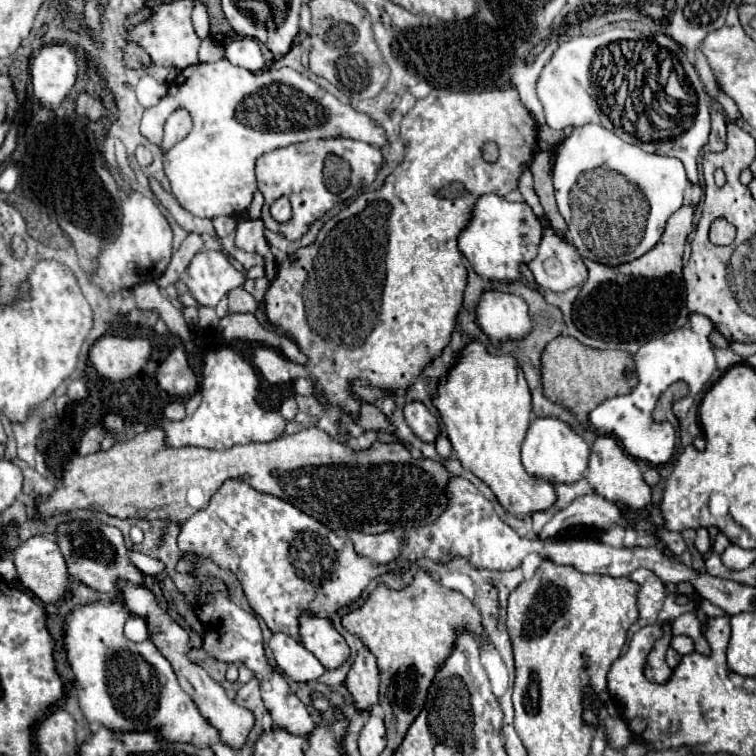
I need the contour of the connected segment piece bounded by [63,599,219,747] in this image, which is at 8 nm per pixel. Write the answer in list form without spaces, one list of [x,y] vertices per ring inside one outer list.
[[[119,599],[77,605],[65,617],[63,645],[87,721],[99,721],[113,731],[159,729],[165,741],[193,743],[197,747],[215,745],[219,733],[199,715],[193,699],[177,683],[171,663],[157,651],[153,641],[135,643],[125,637],[123,625],[129,617],[131,613]]]

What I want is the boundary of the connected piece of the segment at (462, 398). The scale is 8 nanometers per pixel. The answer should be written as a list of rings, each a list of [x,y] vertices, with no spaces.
[[[479,339],[469,341],[461,351],[457,363],[445,373],[445,377],[439,381],[437,389],[433,391],[433,405],[437,407],[447,437],[461,461],[461,465],[475,473],[479,479],[483,479],[491,491],[497,495],[499,503],[513,515],[525,517],[535,511],[549,509],[557,495],[553,485],[547,479],[535,479],[535,475],[527,475],[523,463],[521,463],[521,445],[531,421],[531,393],[527,387],[527,381],[521,371],[521,381],[519,381],[519,363],[515,363],[515,357],[509,353],[501,355],[491,355],[487,351],[487,345],[483,345]]]

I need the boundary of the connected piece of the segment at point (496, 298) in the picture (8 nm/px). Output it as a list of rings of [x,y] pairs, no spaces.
[[[495,289],[483,293],[477,305],[477,323],[491,341],[521,339],[531,329],[527,303],[517,295]]]

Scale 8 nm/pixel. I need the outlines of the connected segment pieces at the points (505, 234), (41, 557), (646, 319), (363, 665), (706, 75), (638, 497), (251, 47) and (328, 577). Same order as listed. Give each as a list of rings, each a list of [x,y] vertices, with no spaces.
[[[483,195],[475,205],[471,223],[459,235],[459,249],[479,277],[509,285],[521,281],[521,265],[535,259],[541,231],[541,221],[527,203],[511,203],[497,195]]]
[[[33,535],[31,539],[19,543],[13,551],[13,563],[17,567],[17,577],[21,585],[31,591],[35,597],[39,597],[43,603],[57,603],[67,589],[69,577],[67,577],[67,567],[65,559],[57,547],[57,543],[49,537],[43,535]]]
[[[683,205],[667,221],[661,241],[651,251],[647,251],[647,255],[631,263],[607,267],[587,259],[585,265],[589,269],[589,277],[575,301],[573,309],[575,325],[589,337],[603,341],[623,341],[623,343],[649,341],[683,327],[689,317],[689,311],[685,307],[683,251],[687,235],[693,231],[693,217],[695,217],[695,207]]]
[[[367,647],[357,651],[357,657],[345,677],[345,687],[355,699],[357,709],[367,709],[379,703],[379,669],[375,655]]]
[[[695,53],[695,69],[697,69],[697,73],[699,73],[699,77],[703,79],[703,83],[705,83],[705,87],[707,87],[707,93],[713,97],[713,95],[717,95],[717,87],[715,87],[715,77],[713,77],[713,71],[711,71],[711,67],[709,67],[709,63],[707,63],[707,59],[705,59],[705,55],[703,53]]]
[[[603,433],[597,435],[597,439],[591,447],[591,457],[589,457],[589,467],[587,467],[587,481],[595,489],[595,493],[603,495],[609,501],[621,501],[621,503],[629,505],[629,509],[633,513],[637,513],[641,507],[645,507],[645,503],[651,501],[651,489],[643,481],[639,463],[633,457],[629,457],[623,451],[623,447],[615,441],[615,437],[611,437],[611,435],[603,435]]]
[[[235,39],[227,45],[227,55],[225,55],[233,65],[245,67],[249,71],[259,71],[265,67],[265,55],[255,39]]]
[[[227,481],[213,497],[211,503],[187,519],[179,531],[179,549],[189,553],[199,553],[211,557],[217,565],[231,569],[249,599],[249,605],[259,617],[265,619],[269,629],[287,633],[299,639],[297,617],[311,609],[321,617],[331,617],[339,607],[355,601],[371,579],[383,575],[389,567],[375,567],[369,559],[359,557],[349,541],[349,537],[339,537],[331,529],[323,527],[319,521],[311,519],[291,503],[279,497],[265,495],[249,487],[245,481]]]

